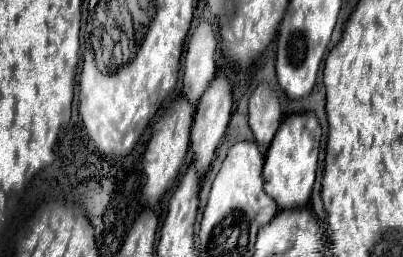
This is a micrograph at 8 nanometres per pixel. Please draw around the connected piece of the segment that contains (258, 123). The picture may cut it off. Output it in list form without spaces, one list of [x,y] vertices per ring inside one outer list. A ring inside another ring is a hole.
[[[261,83],[249,99],[249,127],[253,129],[255,141],[261,147],[261,151],[265,151],[271,145],[279,125],[281,125],[279,99],[267,83]]]

